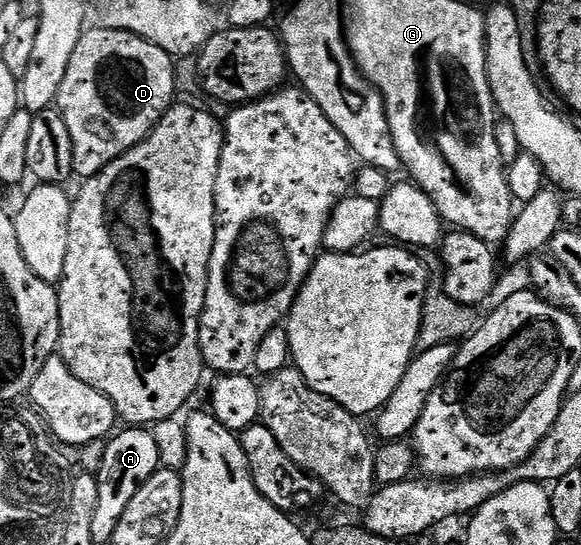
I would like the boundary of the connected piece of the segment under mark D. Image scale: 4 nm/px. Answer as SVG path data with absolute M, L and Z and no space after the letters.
M99 28L87 29L83 33L80 44L76 44L76 52L72 52L72 60L68 60L68 72L64 72L64 84L56 103L72 138L74 174L79 179L85 180L100 173L109 162L128 153L137 142L146 139L146 135L172 105L173 64L175 63L169 54L138 35Z

